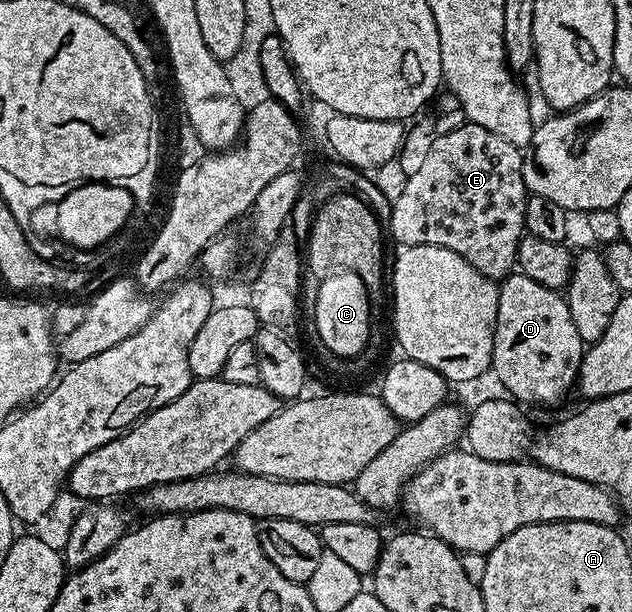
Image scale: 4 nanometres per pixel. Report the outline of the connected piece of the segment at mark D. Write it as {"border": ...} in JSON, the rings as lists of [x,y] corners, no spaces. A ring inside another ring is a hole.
{"border":[[[512,274],[499,284],[491,368],[508,397],[523,406],[557,403],[576,387],[584,351],[581,334],[573,326],[573,314],[569,314],[566,299],[556,289],[541,286],[541,282],[522,274]]]}

